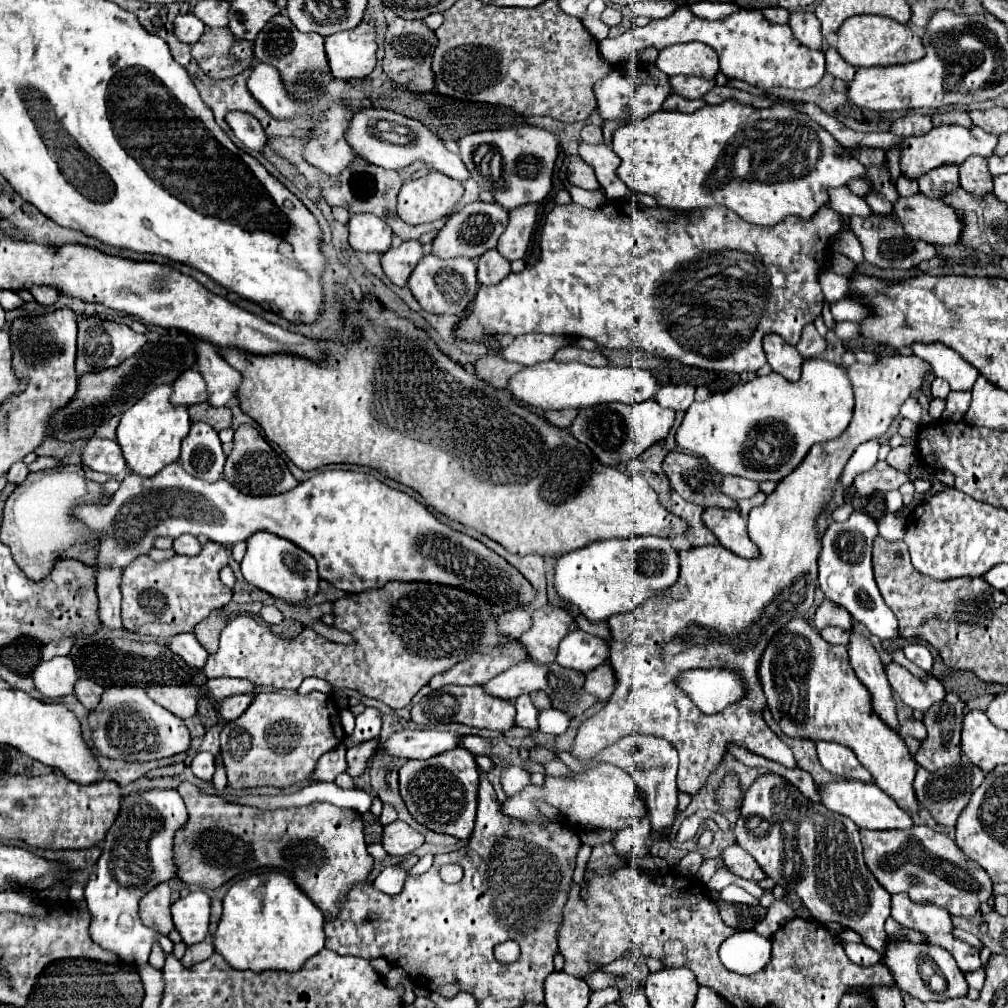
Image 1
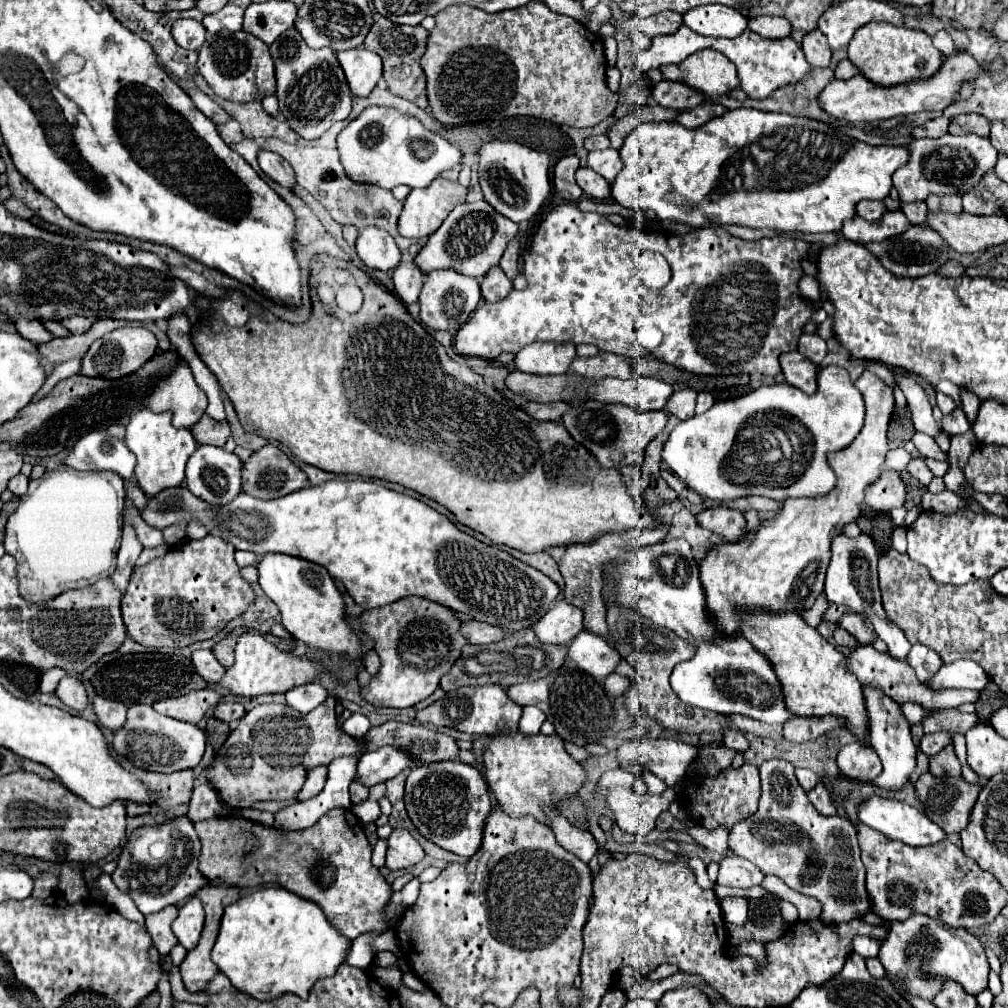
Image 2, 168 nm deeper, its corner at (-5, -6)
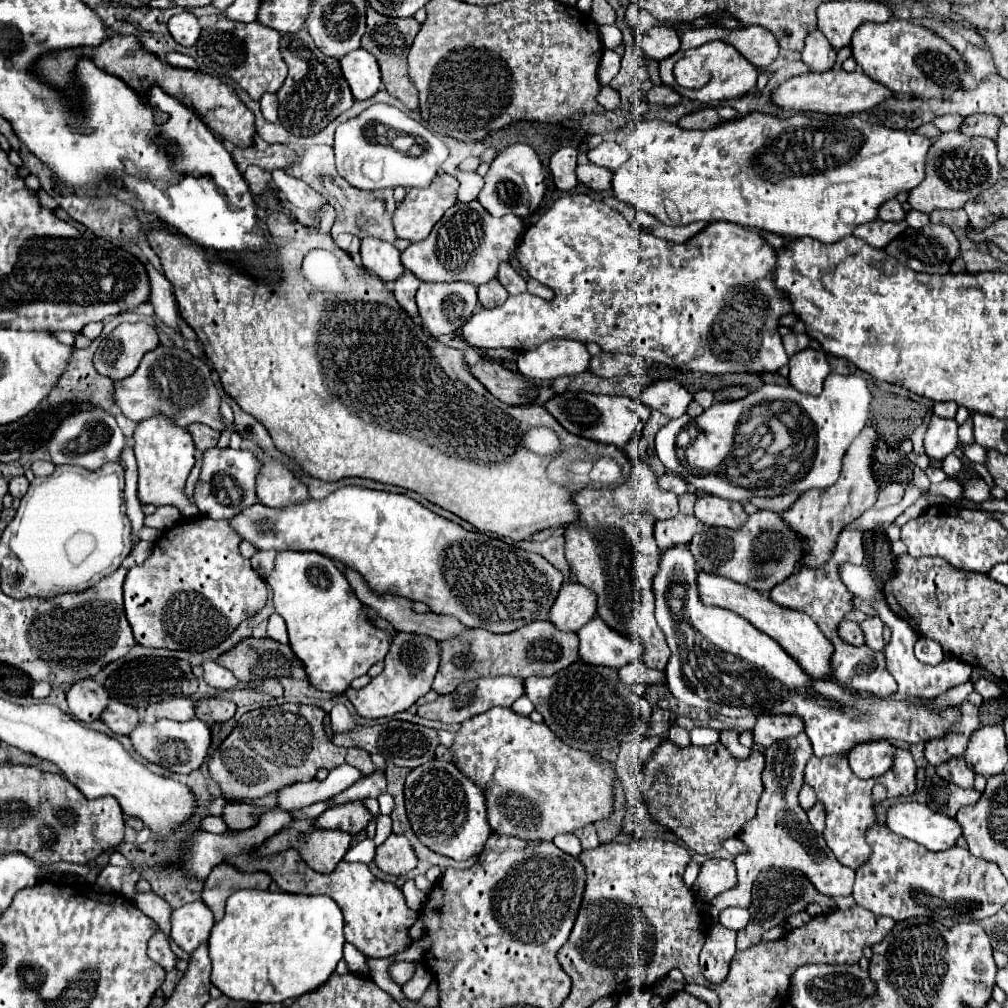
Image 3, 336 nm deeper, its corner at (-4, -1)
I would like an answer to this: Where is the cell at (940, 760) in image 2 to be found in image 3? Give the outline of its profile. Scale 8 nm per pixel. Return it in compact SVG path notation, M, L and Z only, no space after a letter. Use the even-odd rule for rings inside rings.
M954 759L954 761L948 761L946 765L940 765L936 767L936 773L940 779L948 781L948 783L954 783L958 787L974 787L974 771L966 767L964 759Z

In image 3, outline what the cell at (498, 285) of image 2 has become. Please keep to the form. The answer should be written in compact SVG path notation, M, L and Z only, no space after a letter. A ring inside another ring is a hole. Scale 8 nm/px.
M492 279L488 283L484 283L482 287L478 287L478 301L482 303L482 307L498 307L508 299L506 289L500 285L498 279Z

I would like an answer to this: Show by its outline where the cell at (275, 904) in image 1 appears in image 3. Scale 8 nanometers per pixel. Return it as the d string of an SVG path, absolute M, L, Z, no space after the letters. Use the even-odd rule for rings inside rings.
M244 889L230 895L226 915L210 929L210 981L230 999L284 1003L316 991L342 959L344 917L324 895L292 895Z

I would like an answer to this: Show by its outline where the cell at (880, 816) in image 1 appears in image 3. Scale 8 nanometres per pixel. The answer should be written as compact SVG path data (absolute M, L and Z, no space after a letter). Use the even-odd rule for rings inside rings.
M896 803L888 809L888 827L930 851L944 851L962 837L962 825L946 815L938 815L928 805Z

